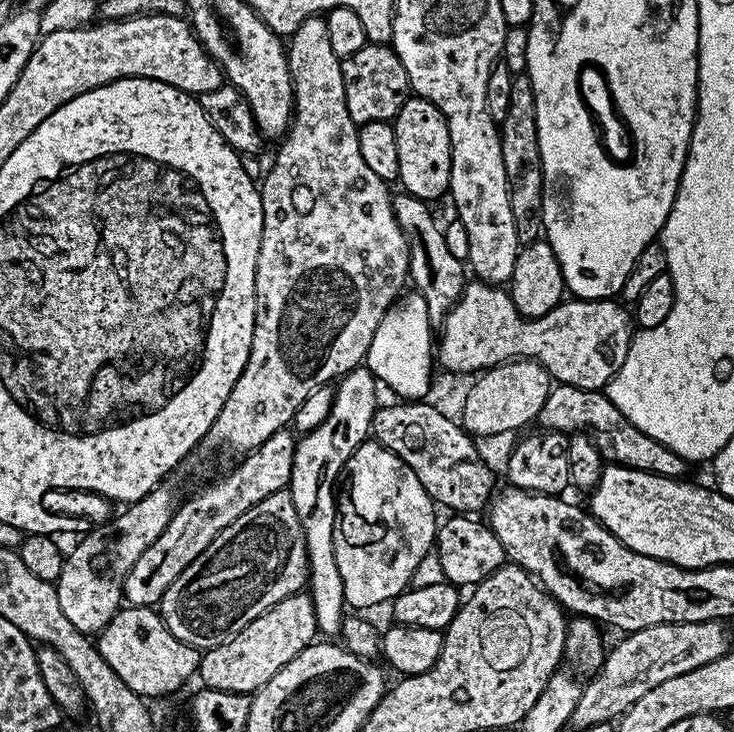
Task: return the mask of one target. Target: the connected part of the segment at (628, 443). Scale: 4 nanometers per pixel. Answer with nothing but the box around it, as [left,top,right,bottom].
[538,383,690,478]

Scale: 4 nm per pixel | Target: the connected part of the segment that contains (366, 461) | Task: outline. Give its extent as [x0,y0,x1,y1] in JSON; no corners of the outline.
[334,438,438,610]

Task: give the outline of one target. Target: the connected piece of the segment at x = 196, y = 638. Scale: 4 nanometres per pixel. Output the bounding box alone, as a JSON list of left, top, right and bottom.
[158,490,308,650]

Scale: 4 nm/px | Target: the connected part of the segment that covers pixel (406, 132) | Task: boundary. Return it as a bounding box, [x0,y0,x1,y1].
[394,98,452,202]

